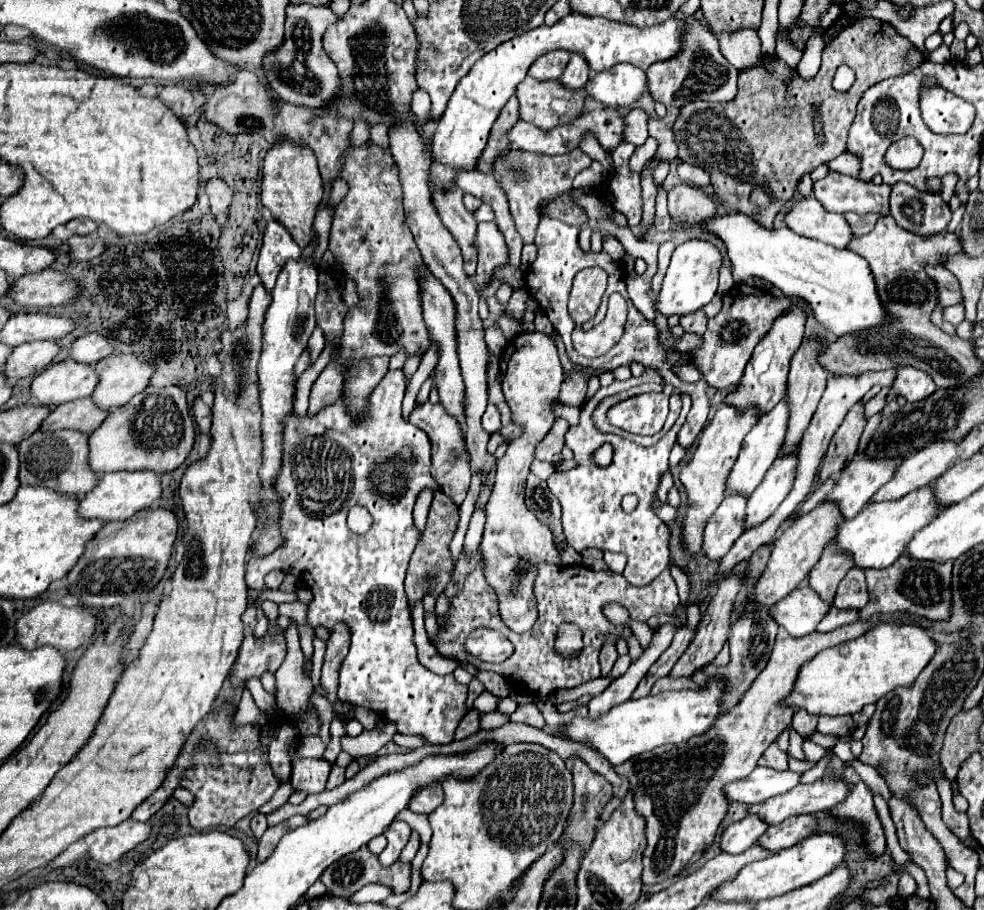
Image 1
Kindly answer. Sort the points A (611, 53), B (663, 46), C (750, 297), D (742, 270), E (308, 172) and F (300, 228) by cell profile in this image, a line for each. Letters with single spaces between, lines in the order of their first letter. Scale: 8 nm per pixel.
A B
C
D
E F

